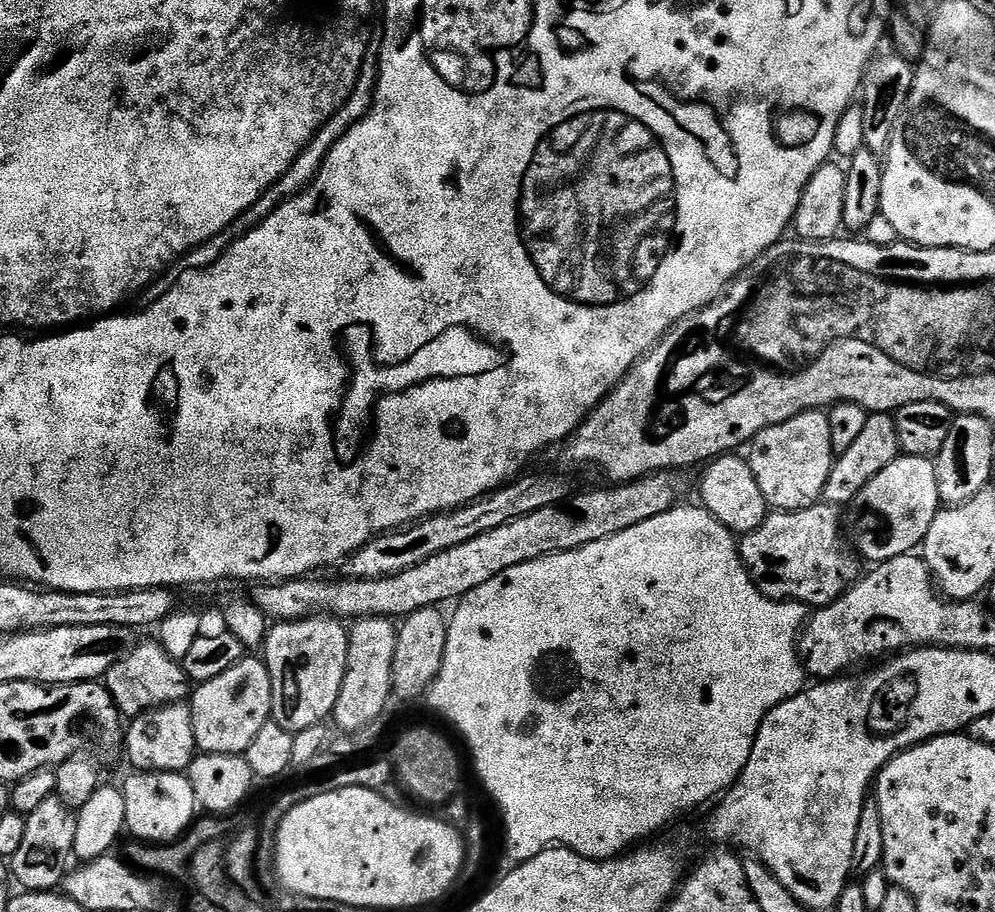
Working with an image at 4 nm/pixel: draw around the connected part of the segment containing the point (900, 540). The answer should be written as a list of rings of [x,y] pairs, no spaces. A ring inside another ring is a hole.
[[[901,454],[886,470],[870,478],[852,500],[846,512],[846,536],[865,561],[884,564],[890,558],[915,553],[923,545],[930,522],[934,522],[941,507],[935,463],[927,456]]]

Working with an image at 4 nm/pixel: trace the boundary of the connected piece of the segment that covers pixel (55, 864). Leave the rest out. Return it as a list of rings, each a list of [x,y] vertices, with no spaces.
[[[56,796],[42,802],[34,812],[27,813],[25,836],[10,857],[10,872],[15,883],[17,880],[20,884],[19,887],[25,891],[45,892],[53,891],[63,883],[69,867],[68,858],[71,859],[74,851],[76,815],[75,811]]]

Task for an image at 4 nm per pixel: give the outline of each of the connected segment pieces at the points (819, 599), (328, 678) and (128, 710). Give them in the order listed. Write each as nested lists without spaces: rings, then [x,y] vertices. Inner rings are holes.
[[[827,502],[793,512],[769,511],[756,529],[739,537],[738,547],[756,588],[771,600],[797,600],[805,606],[832,604],[862,572],[857,553],[842,535],[841,509]]]
[[[313,614],[301,620],[281,620],[267,629],[262,659],[268,665],[272,687],[271,719],[287,732],[304,731],[332,715],[348,657],[348,628],[340,624],[337,617]]]
[[[155,639],[134,644],[123,654],[117,655],[115,662],[102,677],[104,687],[113,696],[121,713],[131,718],[145,712],[147,708],[187,701],[190,696],[190,681],[184,673],[183,663],[171,657]]]

